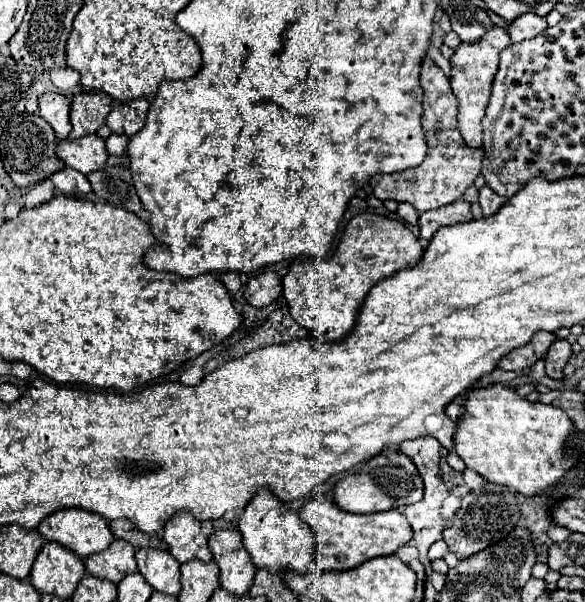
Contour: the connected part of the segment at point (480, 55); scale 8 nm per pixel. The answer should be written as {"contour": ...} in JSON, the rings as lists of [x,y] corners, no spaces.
{"contour":[[[494,26],[490,30],[490,34],[484,34],[478,42],[468,42],[468,44],[460,44],[452,58],[452,70],[450,70],[450,88],[454,92],[454,96],[458,98],[458,130],[462,132],[464,140],[468,146],[480,148],[482,146],[482,118],[488,106],[488,98],[490,98],[490,90],[492,90],[492,78],[498,70],[498,54],[502,48],[510,46],[510,36],[504,28]]]}

